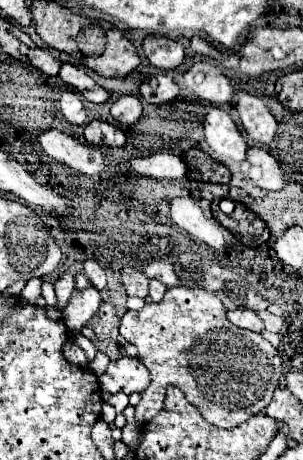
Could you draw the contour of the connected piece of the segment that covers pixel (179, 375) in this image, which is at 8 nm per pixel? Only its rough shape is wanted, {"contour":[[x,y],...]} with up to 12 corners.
{"contour":[[204,289],[126,311],[120,333],[152,375],[138,423],[184,391],[230,429],[284,375],[260,333]]}

